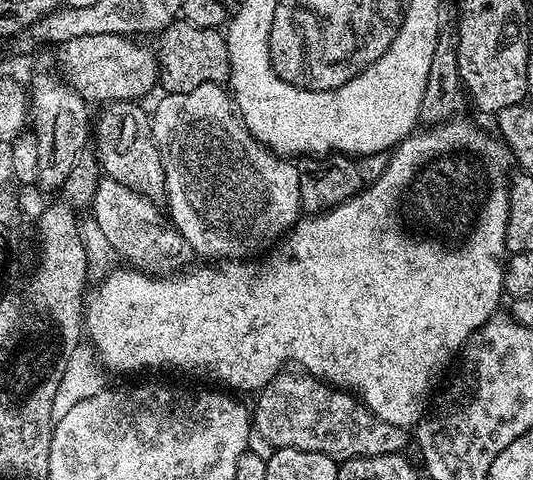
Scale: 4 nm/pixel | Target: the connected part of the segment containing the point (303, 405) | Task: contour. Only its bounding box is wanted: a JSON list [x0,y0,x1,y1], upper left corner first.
[253,371,409,462]

